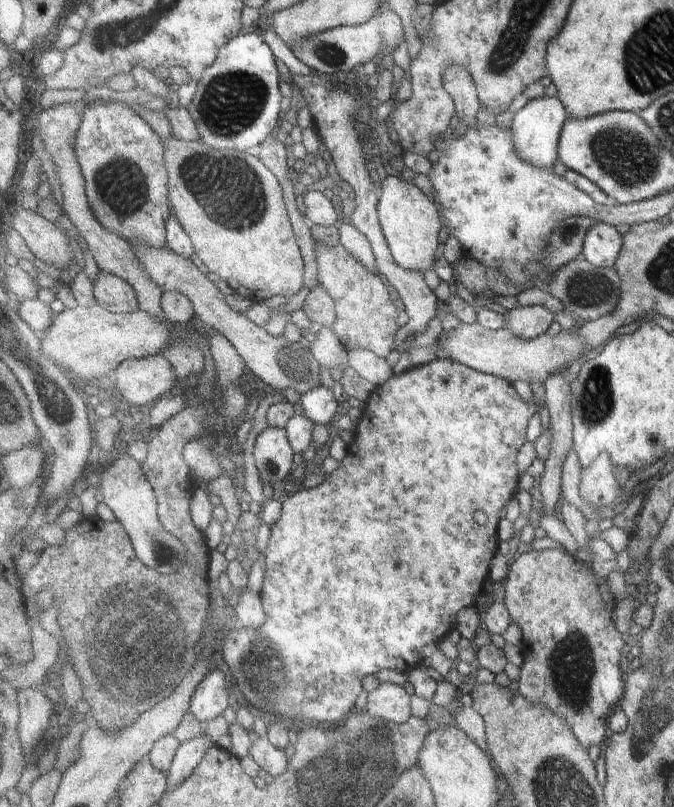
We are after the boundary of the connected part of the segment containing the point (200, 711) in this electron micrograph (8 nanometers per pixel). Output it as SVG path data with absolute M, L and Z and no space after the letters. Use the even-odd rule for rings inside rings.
M215 670L211 671L197 687L191 701L190 712L203 727L219 718L229 708L227 682L227 674Z

